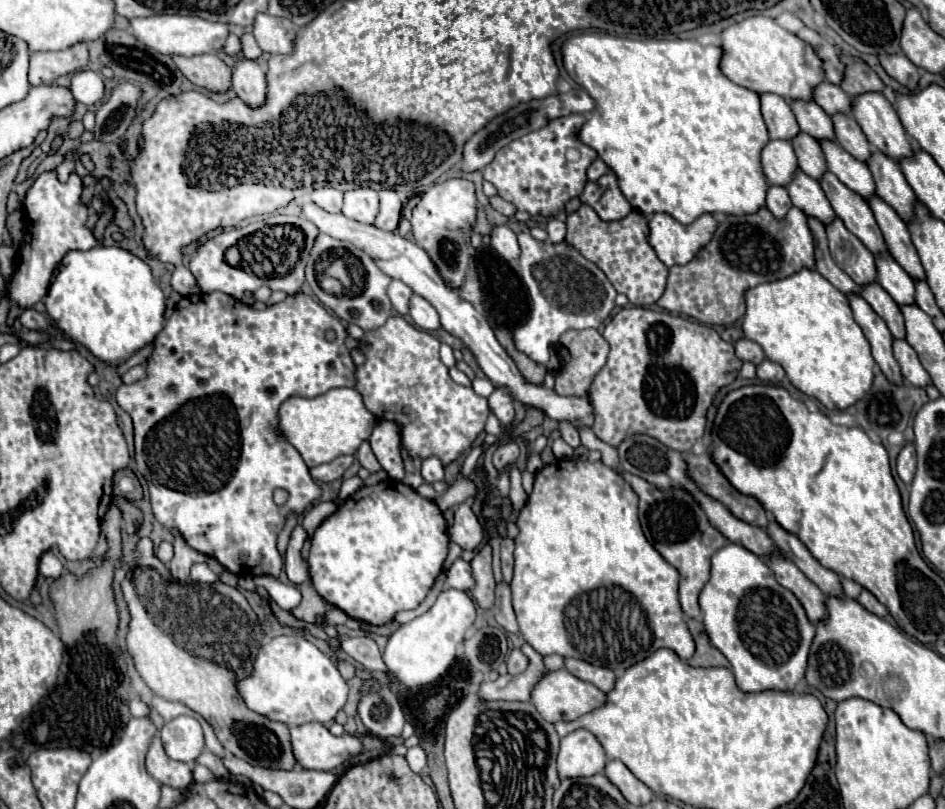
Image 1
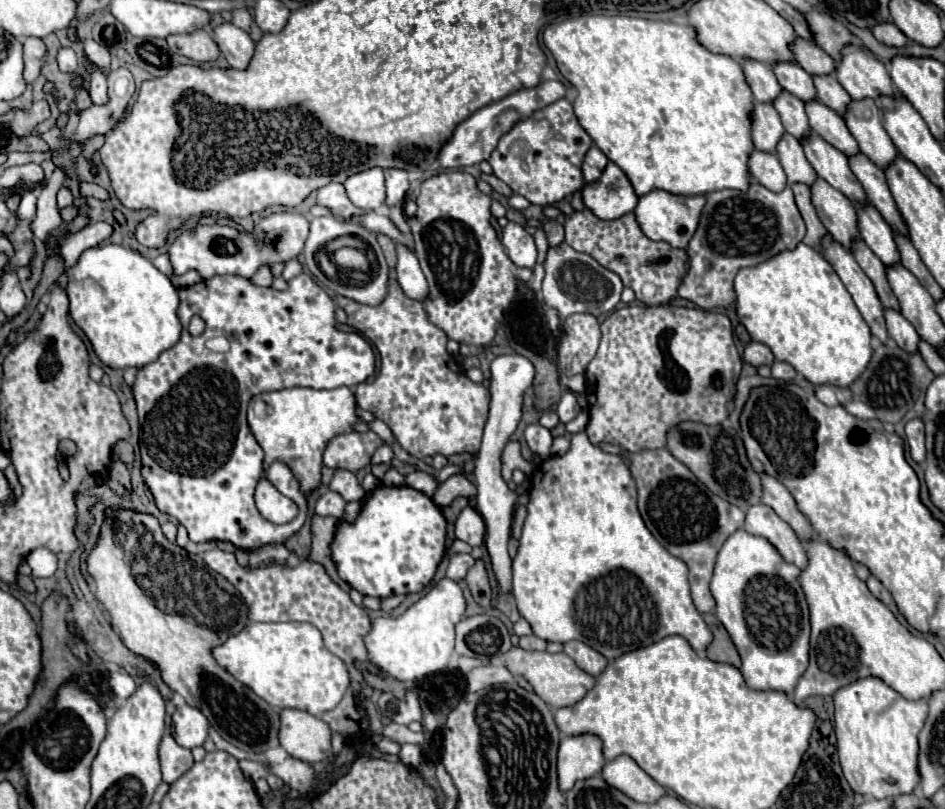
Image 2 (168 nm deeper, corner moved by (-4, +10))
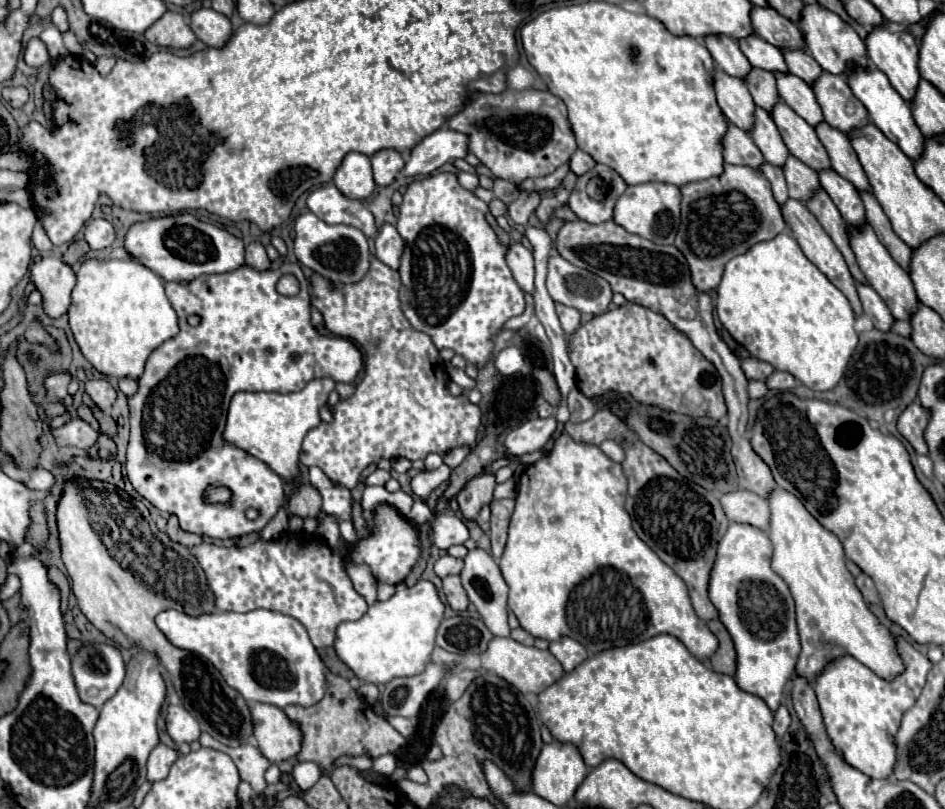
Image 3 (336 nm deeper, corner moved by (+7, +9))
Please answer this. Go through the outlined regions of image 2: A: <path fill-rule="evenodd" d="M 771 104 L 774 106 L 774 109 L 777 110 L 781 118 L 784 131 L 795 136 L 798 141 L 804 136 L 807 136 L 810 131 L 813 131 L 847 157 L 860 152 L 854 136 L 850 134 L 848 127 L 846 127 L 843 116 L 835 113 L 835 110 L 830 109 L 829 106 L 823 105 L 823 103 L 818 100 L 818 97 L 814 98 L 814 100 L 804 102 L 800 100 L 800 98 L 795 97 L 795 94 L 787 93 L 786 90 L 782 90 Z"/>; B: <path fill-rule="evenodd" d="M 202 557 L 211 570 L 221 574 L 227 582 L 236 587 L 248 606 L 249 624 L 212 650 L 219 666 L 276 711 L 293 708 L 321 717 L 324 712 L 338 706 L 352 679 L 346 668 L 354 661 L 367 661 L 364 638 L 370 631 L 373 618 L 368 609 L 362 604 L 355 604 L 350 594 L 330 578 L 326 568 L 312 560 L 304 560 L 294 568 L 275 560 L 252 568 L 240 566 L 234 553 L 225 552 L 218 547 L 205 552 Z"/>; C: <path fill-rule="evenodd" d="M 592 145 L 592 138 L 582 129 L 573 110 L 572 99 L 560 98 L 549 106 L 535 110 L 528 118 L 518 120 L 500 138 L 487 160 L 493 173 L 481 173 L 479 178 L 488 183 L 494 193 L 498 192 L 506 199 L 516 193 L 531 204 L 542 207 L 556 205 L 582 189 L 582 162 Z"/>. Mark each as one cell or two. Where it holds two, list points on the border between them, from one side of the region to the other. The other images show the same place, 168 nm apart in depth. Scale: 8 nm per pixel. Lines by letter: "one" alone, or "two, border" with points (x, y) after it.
A: two, border (804, 102), (805, 116), (811, 130)
B: two, border (249, 623), (251, 621), (285, 620), (309, 622), (320, 632), (323, 643), (348, 664)
C: two, border (492, 173), (503, 182), (512, 193)

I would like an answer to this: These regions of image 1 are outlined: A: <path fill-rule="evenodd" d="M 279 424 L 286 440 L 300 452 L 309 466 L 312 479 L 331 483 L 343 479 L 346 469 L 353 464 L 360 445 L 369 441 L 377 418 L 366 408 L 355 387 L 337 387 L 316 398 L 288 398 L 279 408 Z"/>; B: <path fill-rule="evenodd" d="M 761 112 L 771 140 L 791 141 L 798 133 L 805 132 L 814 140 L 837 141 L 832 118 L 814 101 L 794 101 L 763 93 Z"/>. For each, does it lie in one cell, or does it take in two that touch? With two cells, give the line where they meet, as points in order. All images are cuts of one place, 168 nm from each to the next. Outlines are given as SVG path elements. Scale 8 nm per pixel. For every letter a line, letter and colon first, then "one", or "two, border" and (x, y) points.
A: two, border (353, 456), (343, 454), (327, 462), (309, 467)
B: two, border (790, 102), (794, 119), (800, 131)

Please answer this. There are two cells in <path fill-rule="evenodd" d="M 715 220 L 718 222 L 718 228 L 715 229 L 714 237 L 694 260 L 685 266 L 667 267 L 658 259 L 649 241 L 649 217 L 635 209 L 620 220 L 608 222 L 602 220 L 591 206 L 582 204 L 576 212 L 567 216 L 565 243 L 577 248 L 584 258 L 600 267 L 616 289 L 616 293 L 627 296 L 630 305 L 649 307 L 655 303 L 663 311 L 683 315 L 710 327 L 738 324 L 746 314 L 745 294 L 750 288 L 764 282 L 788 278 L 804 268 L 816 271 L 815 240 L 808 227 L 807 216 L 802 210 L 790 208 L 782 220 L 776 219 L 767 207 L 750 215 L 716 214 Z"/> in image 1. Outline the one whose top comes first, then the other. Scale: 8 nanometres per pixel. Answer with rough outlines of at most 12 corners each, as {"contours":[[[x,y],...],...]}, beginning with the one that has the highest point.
{"contours":[[[582,204],[565,243],[630,305],[662,297],[669,267],[632,209],[608,222]],[[802,210],[716,214],[655,303],[710,327],[746,314],[747,290],[816,271]]]}

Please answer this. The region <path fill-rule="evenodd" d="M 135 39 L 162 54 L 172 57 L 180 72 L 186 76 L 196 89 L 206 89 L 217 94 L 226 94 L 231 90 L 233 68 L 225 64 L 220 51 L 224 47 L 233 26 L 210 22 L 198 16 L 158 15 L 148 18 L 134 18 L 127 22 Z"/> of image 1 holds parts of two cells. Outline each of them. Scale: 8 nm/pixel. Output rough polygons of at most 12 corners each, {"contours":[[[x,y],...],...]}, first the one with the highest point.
{"contours":[[[198,16],[134,18],[135,39],[168,56],[220,54],[231,25]],[[221,54],[171,56],[196,89],[231,90]]]}

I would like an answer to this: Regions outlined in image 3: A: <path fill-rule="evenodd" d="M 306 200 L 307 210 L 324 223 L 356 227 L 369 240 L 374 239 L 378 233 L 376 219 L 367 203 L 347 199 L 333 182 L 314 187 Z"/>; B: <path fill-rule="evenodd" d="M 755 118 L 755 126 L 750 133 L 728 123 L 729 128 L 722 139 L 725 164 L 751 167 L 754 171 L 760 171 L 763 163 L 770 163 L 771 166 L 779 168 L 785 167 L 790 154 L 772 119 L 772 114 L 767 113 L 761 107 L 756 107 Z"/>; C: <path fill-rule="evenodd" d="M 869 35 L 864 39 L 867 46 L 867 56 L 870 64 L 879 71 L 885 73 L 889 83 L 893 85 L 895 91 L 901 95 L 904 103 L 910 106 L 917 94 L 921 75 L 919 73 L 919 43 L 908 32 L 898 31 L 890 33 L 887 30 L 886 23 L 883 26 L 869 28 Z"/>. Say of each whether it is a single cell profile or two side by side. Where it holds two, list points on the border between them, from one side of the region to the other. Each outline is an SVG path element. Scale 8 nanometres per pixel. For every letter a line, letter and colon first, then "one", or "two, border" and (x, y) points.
A: one
B: two, border (750, 133), (752, 141), (766, 162)
C: one

